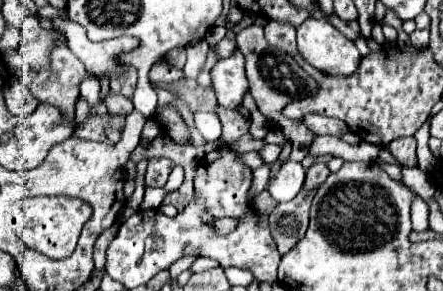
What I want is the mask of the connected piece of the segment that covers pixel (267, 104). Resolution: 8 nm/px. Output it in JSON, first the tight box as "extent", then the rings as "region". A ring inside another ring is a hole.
{"extent":[235,25,317,161],"region":[[[251,25],[245,27],[243,31],[239,31],[235,35],[237,47],[241,49],[243,57],[245,57],[245,75],[251,87],[251,95],[257,103],[257,109],[271,119],[271,123],[275,123],[281,129],[285,139],[291,143],[291,155],[289,161],[301,161],[307,153],[309,153],[309,145],[313,143],[315,135],[309,133],[309,129],[304,124],[303,120],[293,120],[283,116],[281,109],[285,107],[289,101],[299,99],[299,97],[307,97],[311,93],[317,91],[317,83],[315,79],[311,79],[295,61],[289,53],[285,53],[281,47],[273,47],[265,41],[263,35],[263,27]]]}

